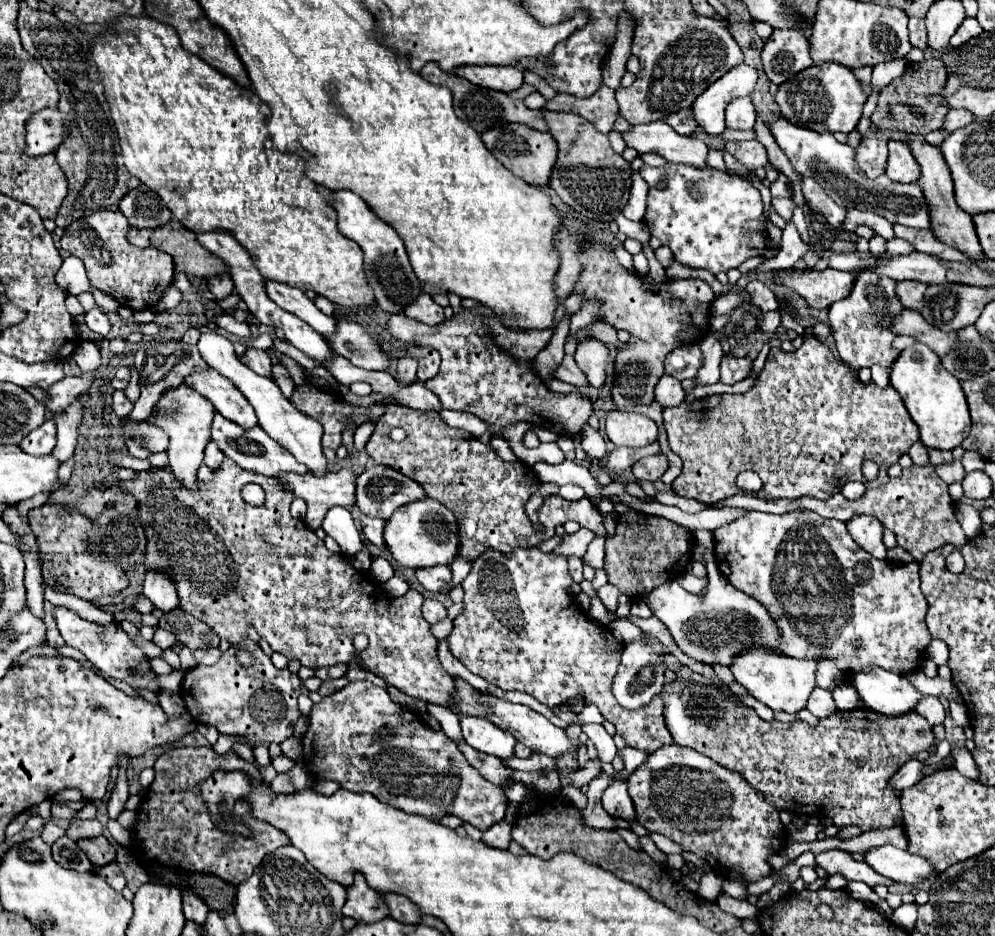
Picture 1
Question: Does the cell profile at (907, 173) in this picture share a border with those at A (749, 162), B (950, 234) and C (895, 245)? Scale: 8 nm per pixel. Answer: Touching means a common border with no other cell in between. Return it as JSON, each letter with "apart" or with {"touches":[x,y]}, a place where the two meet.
{"A":"apart","B":{"touches":[914,159]},"C":"apart"}

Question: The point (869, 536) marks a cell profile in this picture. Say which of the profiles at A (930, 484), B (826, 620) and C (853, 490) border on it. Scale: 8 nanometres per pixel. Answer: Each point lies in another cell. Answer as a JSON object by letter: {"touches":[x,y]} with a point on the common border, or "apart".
{"A":{"touches":[868,515]},"B":{"touches":[861,545]},"C":"apart"}

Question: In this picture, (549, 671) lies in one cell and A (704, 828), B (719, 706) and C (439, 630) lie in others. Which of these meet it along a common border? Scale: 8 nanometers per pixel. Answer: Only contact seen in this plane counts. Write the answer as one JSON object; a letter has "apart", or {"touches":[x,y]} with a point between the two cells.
{"A":{"touches":[661,747]},"B":{"touches":[664,719]},"C":{"touches":[451,629]}}

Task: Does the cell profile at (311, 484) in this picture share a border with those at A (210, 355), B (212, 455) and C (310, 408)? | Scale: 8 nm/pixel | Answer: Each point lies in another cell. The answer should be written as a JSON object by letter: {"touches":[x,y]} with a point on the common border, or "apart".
{"A":{"touches":[317,475]},"B":"apart","C":"apart"}

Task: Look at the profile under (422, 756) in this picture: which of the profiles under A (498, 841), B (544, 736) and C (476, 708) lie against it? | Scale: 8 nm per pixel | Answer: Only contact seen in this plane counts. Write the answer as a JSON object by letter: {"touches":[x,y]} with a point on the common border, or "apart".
{"A":{"touches":[493,825]},"B":"apart","C":"apart"}

